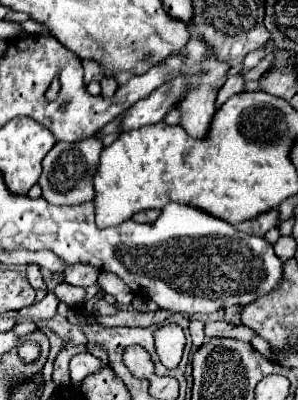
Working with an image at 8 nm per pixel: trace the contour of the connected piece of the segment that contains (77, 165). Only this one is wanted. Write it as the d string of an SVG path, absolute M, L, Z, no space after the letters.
M94 133L88 139L76 141L76 143L56 143L52 151L46 155L42 167L42 179L38 181L42 187L42 197L50 201L52 205L74 205L74 203L84 203L94 199L94 173L100 163L100 153L102 153L102 137Z

